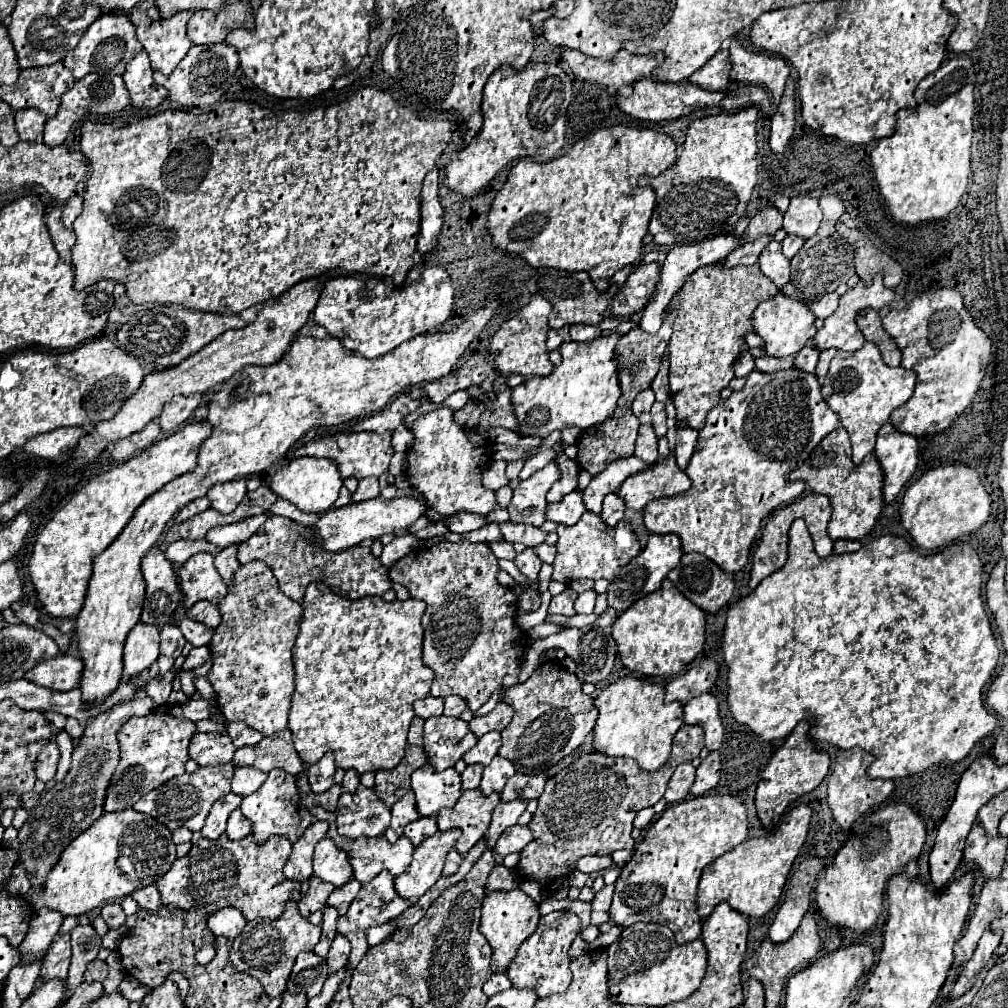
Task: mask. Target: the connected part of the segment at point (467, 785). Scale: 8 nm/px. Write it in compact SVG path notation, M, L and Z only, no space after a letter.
M467 765L467 769L461 773L463 791L477 789L479 781L481 781L481 773L483 773L483 765Z

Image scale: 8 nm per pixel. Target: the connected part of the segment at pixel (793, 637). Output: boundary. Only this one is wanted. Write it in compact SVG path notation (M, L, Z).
M795 519L789 529L787 551L789 551L787 563L779 571L765 577L751 595L737 601L727 613L727 623L723 631L723 657L729 669L727 703L737 723L749 727L755 735L759 735L765 741L781 741L791 735L791 731L799 721L807 721L811 739L829 741L839 749L861 747L863 751L875 755L875 761L869 767L869 777L875 779L909 777L941 761L957 763L963 757L967 757L967 753L979 739L989 735L999 725L997 717L991 715L983 705L983 687L993 677L999 659L999 649L995 645L989 617L981 601L981 573L983 573L981 561L969 543L953 543L941 553L921 555L903 537L885 535L867 543L855 553L843 553L843 555L833 553L827 559L821 559L813 549L813 539L807 531L805 521Z

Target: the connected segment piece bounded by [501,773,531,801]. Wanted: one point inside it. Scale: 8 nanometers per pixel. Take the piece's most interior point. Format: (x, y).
(515, 785)

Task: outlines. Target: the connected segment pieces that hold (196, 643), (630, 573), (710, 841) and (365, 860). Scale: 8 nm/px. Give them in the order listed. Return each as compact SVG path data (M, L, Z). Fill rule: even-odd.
M173 615L171 619L177 627L181 627L181 633L185 635L185 639L193 645L193 647L201 647L201 645L207 645L213 637L213 629L209 629L207 625L203 623L195 623L191 619L187 619L187 615Z
M649 535L645 549L635 559L631 559L631 563L627 563L627 567L623 567L623 571L609 583L609 587L607 587L609 607L623 613L635 601L645 597L647 593L657 591L661 587L661 581L665 579L665 575L679 563L681 555L683 555L681 539L677 535Z
M703 795L679 801L663 811L663 815L649 827L645 839L637 845L631 861L621 869L621 875L615 883L615 895L611 903L611 921L619 927L631 927L633 923L665 923L671 927L679 945L689 943L701 935L701 919L697 915L697 885L701 871L721 857L723 853L731 851L739 843L747 839L747 813L745 805L739 803L731 795Z
M333 834L333 841L347 851L353 865L353 877L361 883L371 881L381 871L389 871L397 877L407 869L413 857L413 843L407 837L389 843L381 835L375 839L343 839Z

